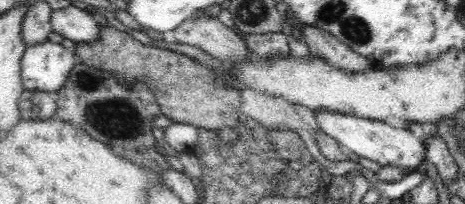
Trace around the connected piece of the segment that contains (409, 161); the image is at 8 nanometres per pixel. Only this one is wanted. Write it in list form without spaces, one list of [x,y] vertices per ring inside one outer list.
[[[315,109],[313,114],[316,120],[315,123],[319,126],[319,131],[335,139],[341,148],[345,148],[350,153],[353,152],[382,166],[397,165],[397,167],[415,169],[426,159],[424,144],[413,135],[413,132],[409,132],[405,128],[399,130],[384,122],[345,115],[328,109],[319,109],[319,111]]]

